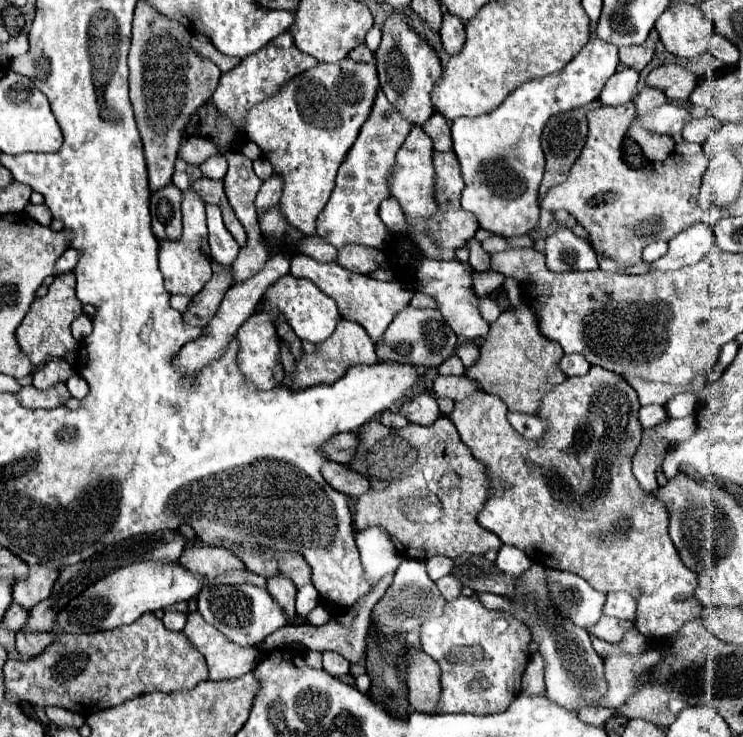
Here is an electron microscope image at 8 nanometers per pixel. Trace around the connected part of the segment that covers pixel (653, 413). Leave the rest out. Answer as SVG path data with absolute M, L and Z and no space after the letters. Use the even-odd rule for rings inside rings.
M647 405L647 407L641 407L639 419L645 429L651 429L651 427L667 421L667 411L661 405Z

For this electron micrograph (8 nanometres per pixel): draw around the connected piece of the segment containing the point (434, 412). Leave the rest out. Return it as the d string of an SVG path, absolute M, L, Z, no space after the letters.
M419 393L411 399L405 399L401 405L401 415L415 425L431 425L441 417L441 411L435 403L435 397L429 393Z

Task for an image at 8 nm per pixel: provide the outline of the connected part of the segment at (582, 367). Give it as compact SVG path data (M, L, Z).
M573 353L573 355L565 355L565 357L561 359L559 367L561 367L561 371L563 371L567 377L585 375L585 373L591 369L591 365L589 365L589 363L583 359L583 355L579 355L579 353Z

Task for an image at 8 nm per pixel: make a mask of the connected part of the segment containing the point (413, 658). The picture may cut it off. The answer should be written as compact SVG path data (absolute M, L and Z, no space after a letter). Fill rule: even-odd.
M407 645L409 665L407 665L407 697L411 707L421 713L433 713L435 703L439 701L441 687L439 687L439 667L437 663L427 657L421 649Z

